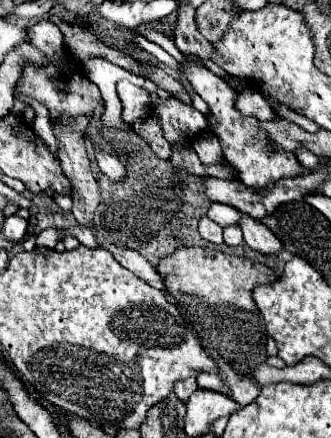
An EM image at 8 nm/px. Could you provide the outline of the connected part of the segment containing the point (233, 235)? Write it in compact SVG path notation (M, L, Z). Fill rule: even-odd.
M227 227L223 229L223 237L227 245L243 245L243 235L239 231L239 227Z

